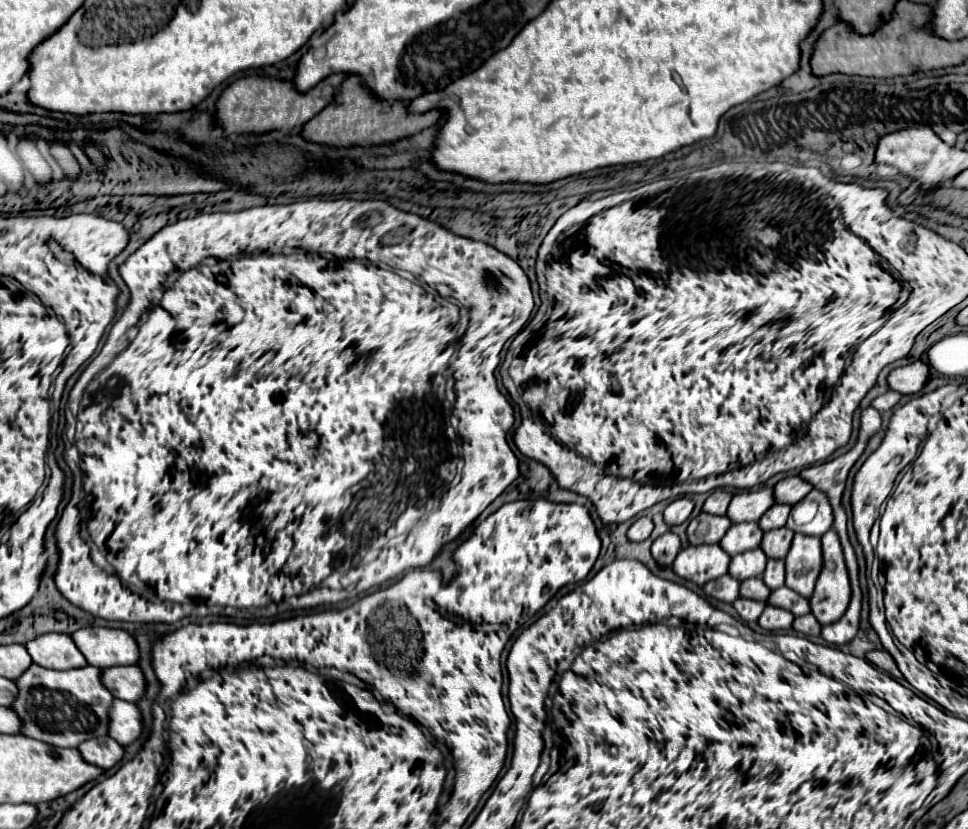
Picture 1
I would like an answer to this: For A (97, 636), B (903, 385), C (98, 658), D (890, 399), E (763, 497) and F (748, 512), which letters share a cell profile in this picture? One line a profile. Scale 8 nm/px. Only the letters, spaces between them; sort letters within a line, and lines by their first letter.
A C
B
D
E F

